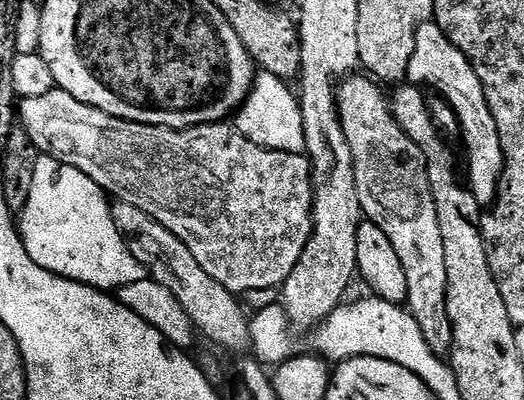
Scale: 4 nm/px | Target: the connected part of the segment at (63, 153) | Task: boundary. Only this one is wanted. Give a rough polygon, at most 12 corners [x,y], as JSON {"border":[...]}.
{"border":[[23,99],[41,155],[174,232],[231,294],[283,287],[312,166],[231,125]]}

